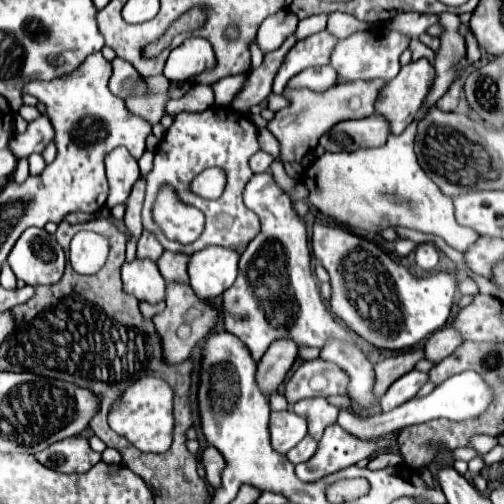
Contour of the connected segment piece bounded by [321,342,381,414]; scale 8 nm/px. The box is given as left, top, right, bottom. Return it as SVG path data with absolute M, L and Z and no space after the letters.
M329 342L329 346L321 348L321 358L345 370L345 374L349 376L347 394L363 414L379 406L381 396L373 392L375 386L373 364L357 346L349 346L347 342Z

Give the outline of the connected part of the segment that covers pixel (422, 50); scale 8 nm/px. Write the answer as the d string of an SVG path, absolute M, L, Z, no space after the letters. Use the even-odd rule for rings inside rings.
M413 38L413 40L411 40L409 50L411 50L411 54L413 54L413 60L427 58L429 62L433 62L433 50L431 50L431 48L427 48L425 44L421 44L417 38Z

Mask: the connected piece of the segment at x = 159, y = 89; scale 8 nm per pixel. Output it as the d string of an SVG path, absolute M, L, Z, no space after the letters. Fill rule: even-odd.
M159 74L159 76L153 76L153 78L145 78L145 84L149 86L149 92L145 92L143 96L129 96L125 100L125 104L131 112L139 114L149 124L157 124L161 120L161 116L165 114L167 102L171 100L167 96L169 80L165 80L165 76Z

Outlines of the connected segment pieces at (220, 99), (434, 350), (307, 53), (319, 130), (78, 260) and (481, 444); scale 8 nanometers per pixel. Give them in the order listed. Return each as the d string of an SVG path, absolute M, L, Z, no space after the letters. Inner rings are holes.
M235 74L235 76L227 76L227 78L221 78L219 82L215 82L211 86L215 92L215 104L229 106L229 102L233 102L237 98L237 94L245 88L245 80L247 80L247 74Z
M445 326L425 342L425 358L429 358L431 362L441 362L443 358L451 356L457 346L461 346L461 342L461 334L453 326Z
M327 30L311 34L305 40L299 40L289 54L285 56L285 62L281 70L277 72L277 78L273 82L273 92L283 94L283 88L287 80L291 80L295 74L299 74L305 68L315 68L315 66L327 66L331 52L335 48L339 38L329 34Z
M365 80L365 82L345 82L335 84L325 92L313 92L313 90L289 90L285 88L285 96L289 98L289 108L283 108L275 114L275 118L269 122L271 134L281 144L281 160L283 162L299 162L307 152L311 152L319 138L331 130L337 122L347 118L367 118L375 114L375 100L385 86L385 80Z
M79 232L71 240L69 262L75 272L79 274L97 273L107 260L109 244L105 236L95 232Z
M475 436L469 446L475 448L479 454L487 454L490 450L495 448L498 445L497 438L491 438L491 436Z

